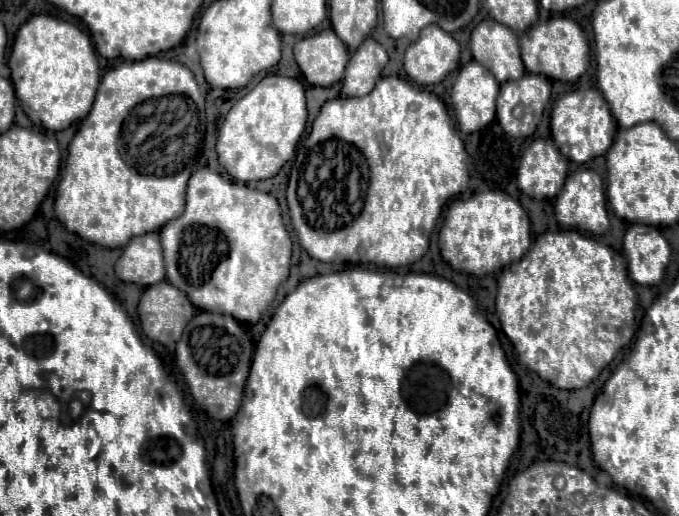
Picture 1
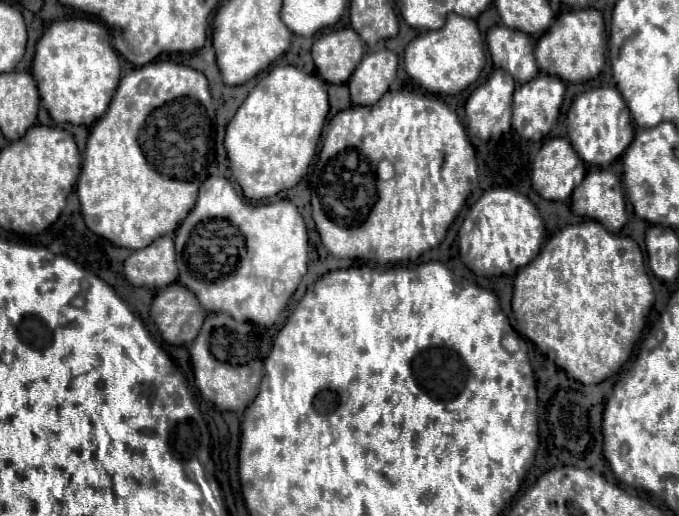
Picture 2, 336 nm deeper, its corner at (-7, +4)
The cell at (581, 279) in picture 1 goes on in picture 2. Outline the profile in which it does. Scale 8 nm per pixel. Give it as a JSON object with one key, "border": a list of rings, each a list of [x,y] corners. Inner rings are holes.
{"border":[[[588,220],[556,232],[538,256],[518,270],[512,296],[514,315],[510,315],[509,319],[521,336],[530,338],[556,366],[566,370],[570,378],[582,384],[598,384],[618,372],[628,360],[634,342],[641,337],[646,312],[652,304],[654,290],[638,244],[628,236],[614,236],[602,228],[602,224]]]}

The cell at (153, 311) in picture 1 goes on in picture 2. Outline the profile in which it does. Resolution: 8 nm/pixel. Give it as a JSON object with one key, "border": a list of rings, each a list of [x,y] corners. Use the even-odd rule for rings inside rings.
{"border":[[[178,282],[160,290],[150,306],[150,318],[156,322],[162,338],[176,346],[188,344],[198,336],[204,316],[194,292],[188,292]]]}

